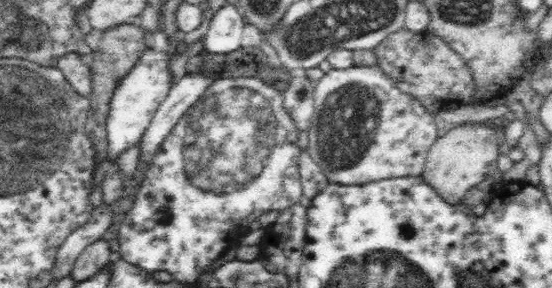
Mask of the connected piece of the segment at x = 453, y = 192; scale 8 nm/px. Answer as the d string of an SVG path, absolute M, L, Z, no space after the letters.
M468 123L448 130L430 144L421 178L446 202L461 202L468 190L497 171L501 136L500 130L478 123Z

